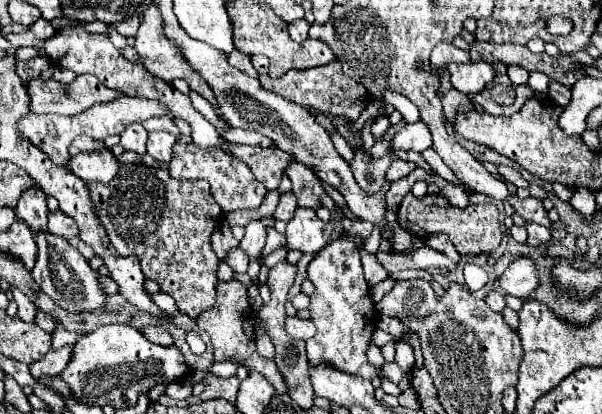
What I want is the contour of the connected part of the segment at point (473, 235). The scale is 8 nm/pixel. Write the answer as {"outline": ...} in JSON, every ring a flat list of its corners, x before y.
{"outline":[[410,193,404,197,404,201,398,209,398,223,400,223,400,227,406,227,406,231,410,231,416,237,446,233,452,239,452,243,456,245,460,255,488,253,494,247,498,247,498,243,502,239,498,211,496,211,494,203,468,205,466,209,458,209,458,207,450,205,442,195,424,195,422,199,416,199]]}

